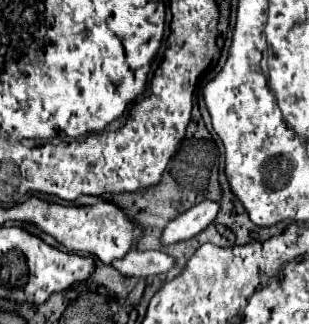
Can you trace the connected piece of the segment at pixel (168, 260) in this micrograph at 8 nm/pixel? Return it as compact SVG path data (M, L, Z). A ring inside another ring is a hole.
M130 251L124 259L110 263L122 277L148 277L166 273L174 259L162 251Z

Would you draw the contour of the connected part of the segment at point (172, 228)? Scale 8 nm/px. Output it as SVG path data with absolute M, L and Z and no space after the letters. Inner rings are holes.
M202 201L194 207L190 207L190 211L178 215L178 219L172 219L162 235L160 235L160 243L162 245L172 245L178 241L188 241L194 235L198 235L202 229L206 229L218 215L218 203L214 201Z

